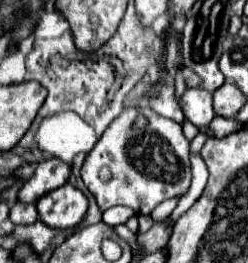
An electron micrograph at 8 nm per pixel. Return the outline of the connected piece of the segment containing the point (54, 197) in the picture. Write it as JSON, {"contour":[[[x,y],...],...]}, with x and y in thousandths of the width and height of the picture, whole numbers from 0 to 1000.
{"contour":[[[266,696],[185,741],[169,741],[145,764],[153,817],[161,833],[210,863],[210,871],[274,871],[298,863],[331,840],[347,795],[355,795],[355,757],[323,719],[298,703]]]}

